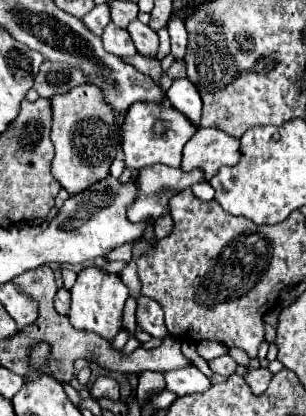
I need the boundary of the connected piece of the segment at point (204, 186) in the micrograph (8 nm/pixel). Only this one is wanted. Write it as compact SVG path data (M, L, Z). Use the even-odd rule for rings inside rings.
M197 182L197 186L193 186L191 190L193 190L193 194L195 194L199 200L205 200L205 202L213 200L213 192L215 192L215 190L213 190L207 182Z

